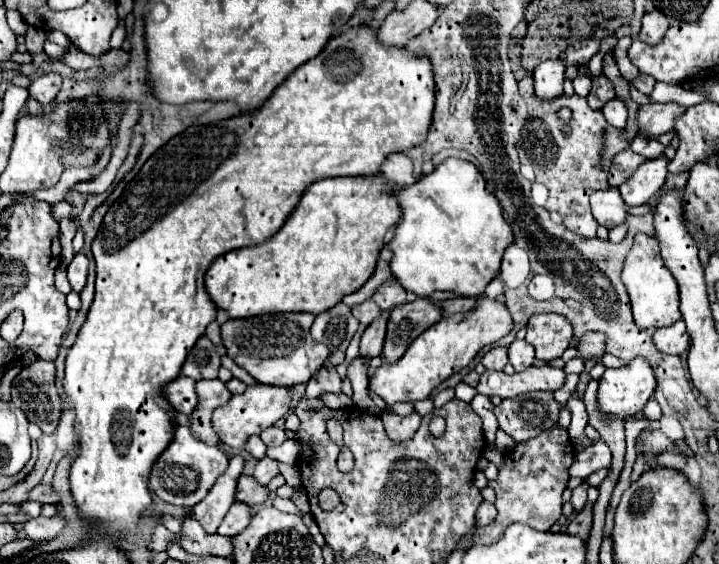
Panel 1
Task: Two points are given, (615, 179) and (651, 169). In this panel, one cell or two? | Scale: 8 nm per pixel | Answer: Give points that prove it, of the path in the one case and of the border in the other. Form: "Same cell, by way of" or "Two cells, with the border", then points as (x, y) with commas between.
Two cells, with the border (619, 187), (624, 182), (626, 182), (626, 180), (629, 180), (636, 173), (636, 170), (638, 170), (638, 168), (644, 162), (646, 162), (647, 159)

